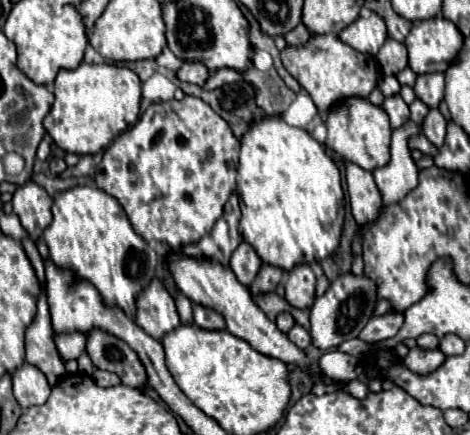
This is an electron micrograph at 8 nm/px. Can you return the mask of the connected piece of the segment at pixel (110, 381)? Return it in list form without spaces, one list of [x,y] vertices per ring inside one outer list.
[[[97,369],[97,371],[93,373],[93,379],[95,379],[97,385],[101,385],[101,387],[113,387],[113,385],[119,385],[119,383],[121,383],[115,373],[111,373],[111,371],[101,371],[101,369]]]

